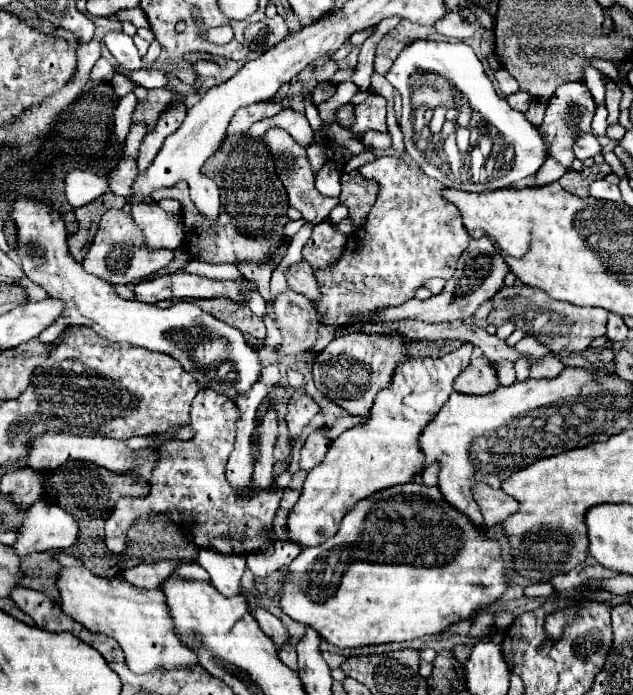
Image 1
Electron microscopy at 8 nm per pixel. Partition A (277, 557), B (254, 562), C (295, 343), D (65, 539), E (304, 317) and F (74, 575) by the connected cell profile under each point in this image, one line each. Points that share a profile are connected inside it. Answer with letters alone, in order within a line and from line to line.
A B
C E
D
F

